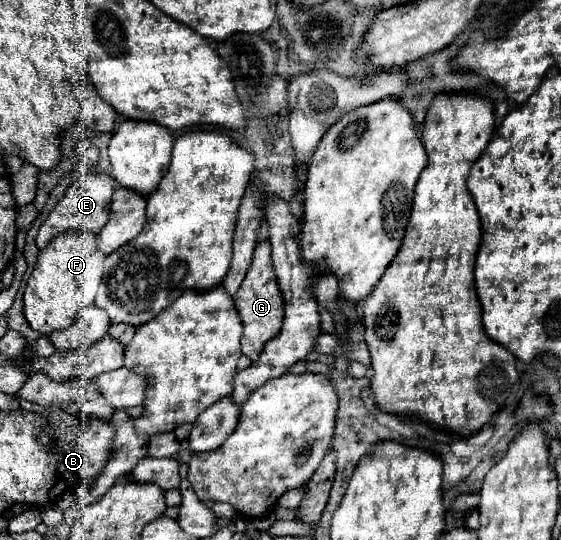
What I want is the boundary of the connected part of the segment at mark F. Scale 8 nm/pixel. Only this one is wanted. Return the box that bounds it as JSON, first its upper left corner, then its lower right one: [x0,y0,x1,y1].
[23,232,105,334]

